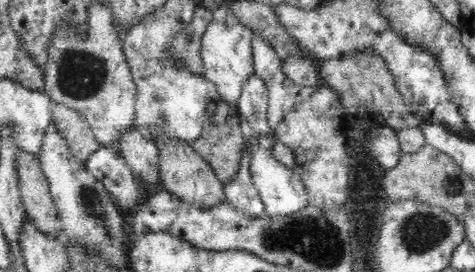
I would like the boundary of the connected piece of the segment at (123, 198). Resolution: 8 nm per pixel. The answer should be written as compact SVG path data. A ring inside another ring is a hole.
M102 145L88 159L86 170L109 190L113 203L122 212L136 209L145 199L138 178L118 150Z

